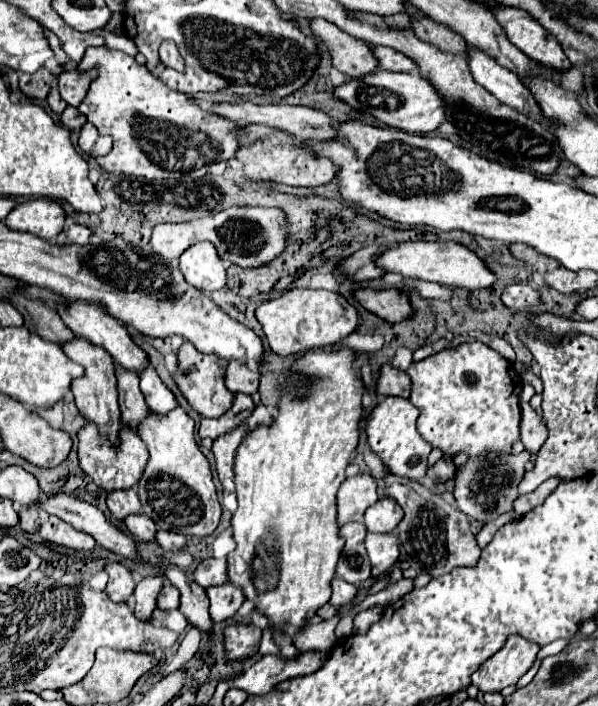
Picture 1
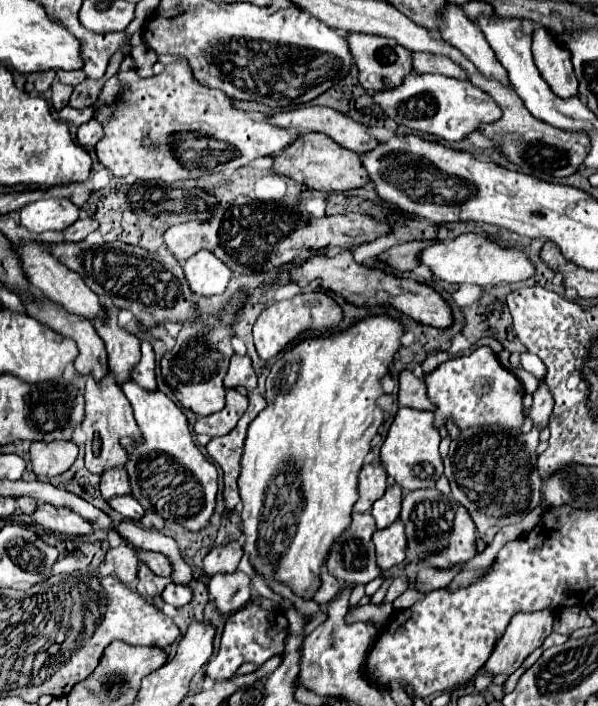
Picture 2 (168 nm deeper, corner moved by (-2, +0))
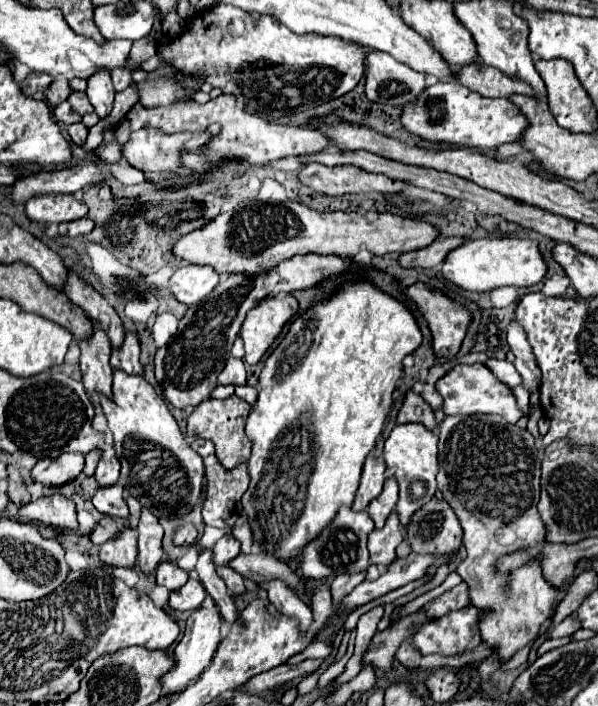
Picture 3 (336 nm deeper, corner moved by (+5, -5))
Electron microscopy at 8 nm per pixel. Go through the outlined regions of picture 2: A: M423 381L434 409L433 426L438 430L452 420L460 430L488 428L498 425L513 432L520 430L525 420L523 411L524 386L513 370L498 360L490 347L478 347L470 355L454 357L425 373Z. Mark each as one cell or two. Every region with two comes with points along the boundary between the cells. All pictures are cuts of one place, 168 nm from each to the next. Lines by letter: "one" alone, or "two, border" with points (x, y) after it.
A: one

